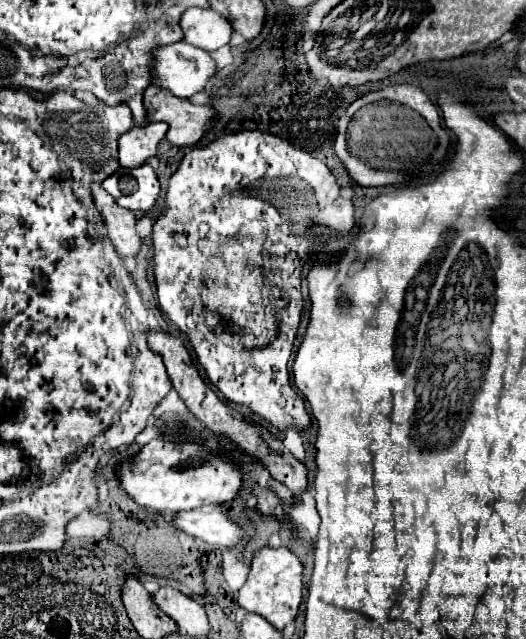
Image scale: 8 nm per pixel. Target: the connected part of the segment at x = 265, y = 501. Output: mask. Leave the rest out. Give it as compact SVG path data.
M256 486L254 494L256 494L256 498L258 498L258 510L260 510L262 514L272 514L272 516L284 520L284 506L282 506L282 502L274 496L274 492L270 492L268 488Z

